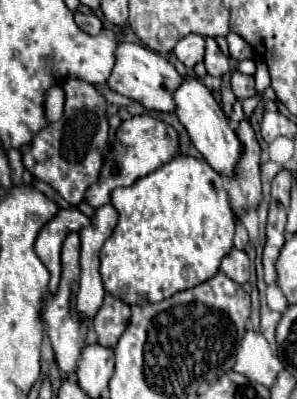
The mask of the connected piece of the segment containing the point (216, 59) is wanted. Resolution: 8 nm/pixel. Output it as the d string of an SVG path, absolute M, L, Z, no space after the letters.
M206 38L206 56L204 64L210 76L224 76L228 72L228 56L222 54L214 38Z

